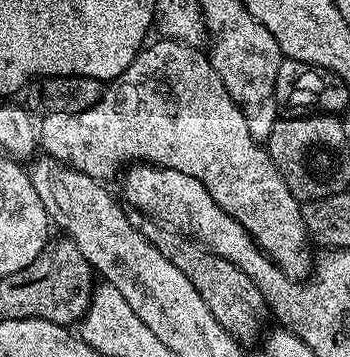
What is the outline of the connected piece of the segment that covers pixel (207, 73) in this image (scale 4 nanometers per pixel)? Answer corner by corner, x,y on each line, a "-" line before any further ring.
157,38
154,44
153,41
146,43
141,53
131,62
131,66
127,66
127,70
123,70
123,74
119,74
113,80
108,81
107,87
101,93
99,102
95,102
95,106
91,106
91,110
83,110
83,114
51,114
50,116
40,117
39,120
40,151
44,155
55,158
61,161
62,164
79,170
96,180
108,181
108,176
115,175
117,171
118,175
122,169
134,162
155,164
158,168
179,170
179,174
187,174
191,178
195,178
207,189
211,194
211,198
215,202
219,202
219,206
223,210
227,210
227,214
231,214
231,218
235,218
235,222
239,222
243,226
243,230
247,230
247,234
251,234
251,238
261,247
262,252
271,257
276,262
277,267
287,273
290,280
304,281
312,273
315,260
312,255
309,257
311,237
303,222
302,201
291,194
287,182
283,182
283,178
273,164
268,151
262,145
260,148
257,144
260,144
258,137
253,136
251,130
247,130
247,118
243,118
243,114
239,110
239,106
235,106
231,94
227,94
227,86
223,86
223,82
219,78
219,74
214,70
213,63
209,60
208,55
201,48
192,48
179,43
178,40
166,40
164,38

